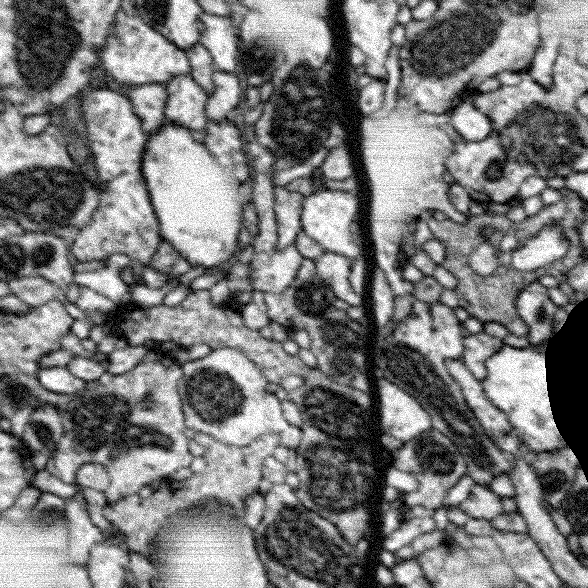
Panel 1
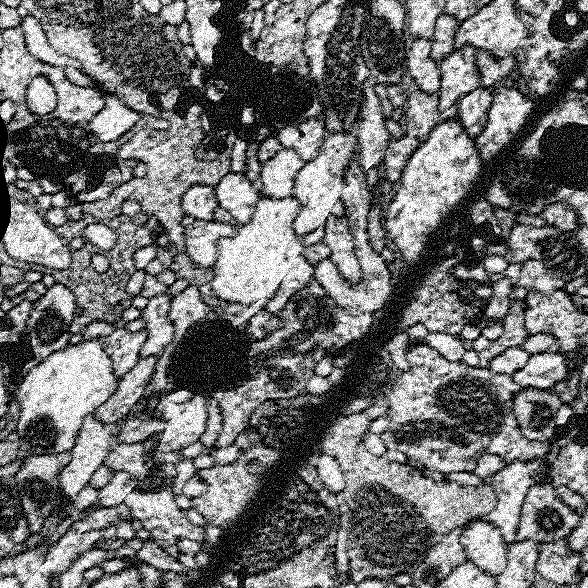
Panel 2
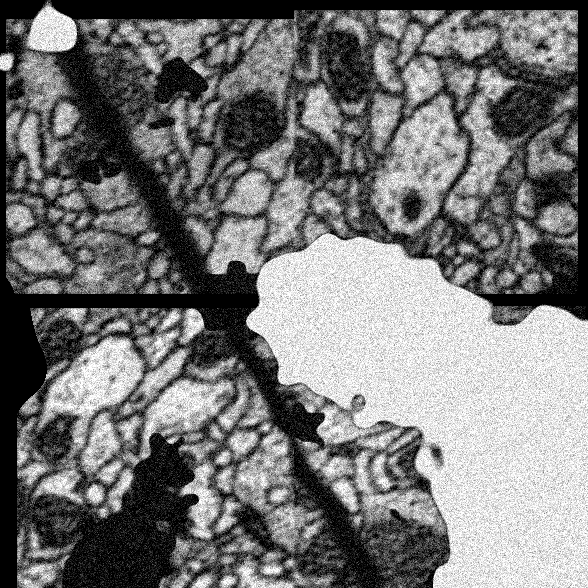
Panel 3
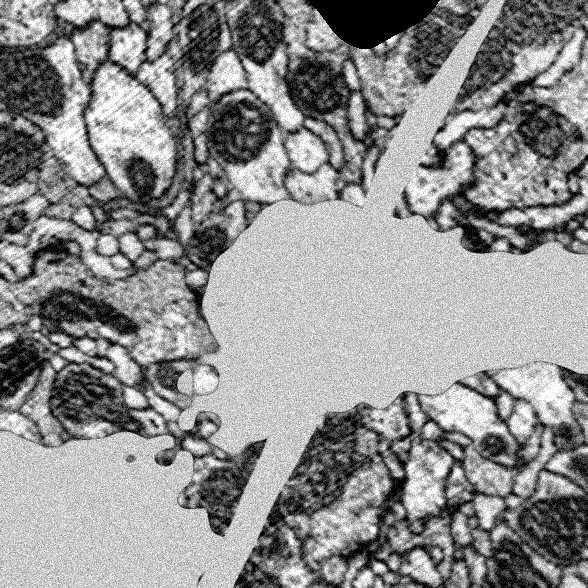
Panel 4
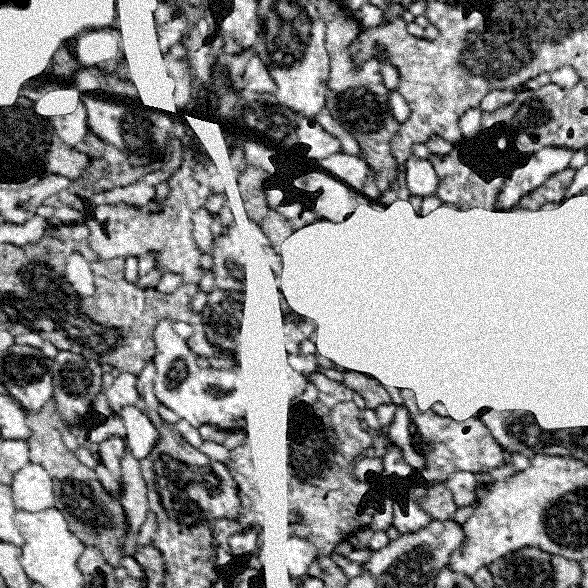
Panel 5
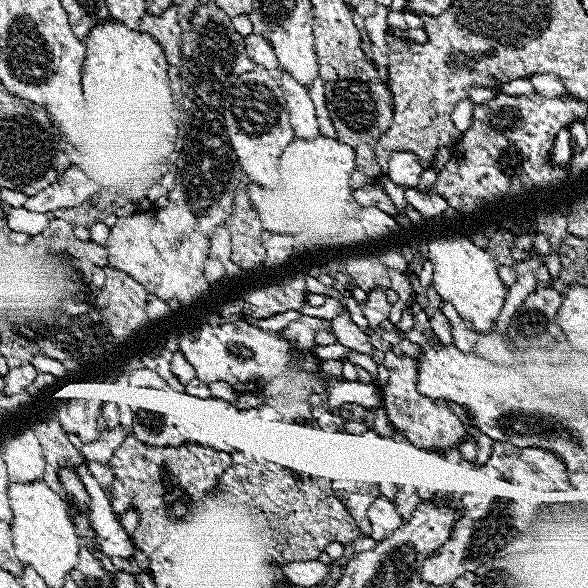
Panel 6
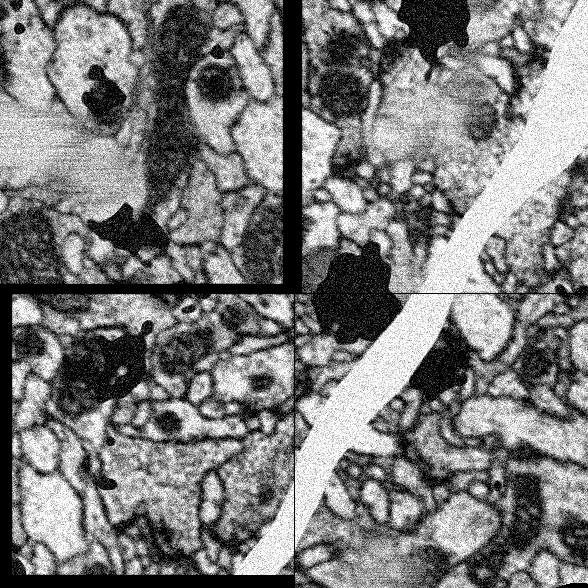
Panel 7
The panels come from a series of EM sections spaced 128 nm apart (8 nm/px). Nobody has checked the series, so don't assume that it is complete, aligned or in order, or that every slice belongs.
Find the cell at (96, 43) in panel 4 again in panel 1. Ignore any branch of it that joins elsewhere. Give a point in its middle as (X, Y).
(148, 101)

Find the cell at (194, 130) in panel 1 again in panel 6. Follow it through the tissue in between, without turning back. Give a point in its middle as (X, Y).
(124, 4)

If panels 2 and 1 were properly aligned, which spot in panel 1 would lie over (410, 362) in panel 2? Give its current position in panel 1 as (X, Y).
(165, 379)

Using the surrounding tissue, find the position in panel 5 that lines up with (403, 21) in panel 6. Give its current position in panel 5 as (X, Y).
(417, 29)

